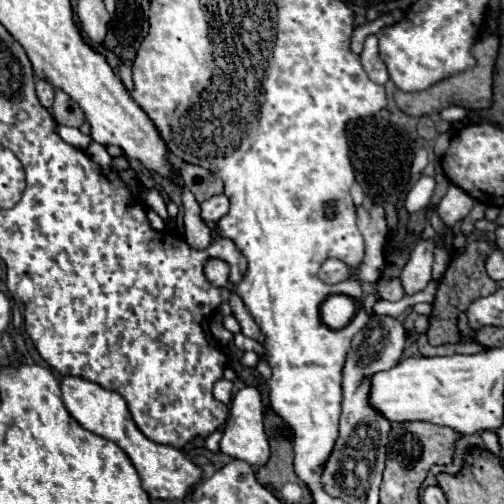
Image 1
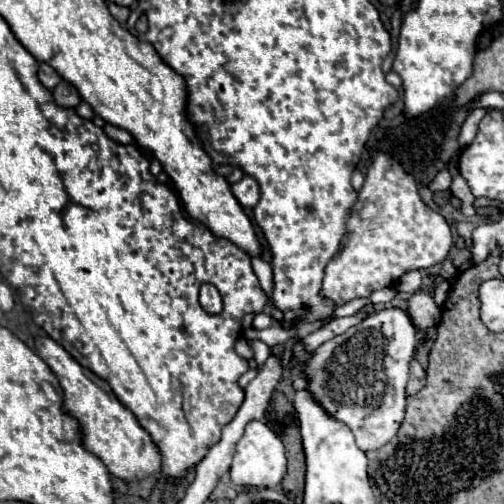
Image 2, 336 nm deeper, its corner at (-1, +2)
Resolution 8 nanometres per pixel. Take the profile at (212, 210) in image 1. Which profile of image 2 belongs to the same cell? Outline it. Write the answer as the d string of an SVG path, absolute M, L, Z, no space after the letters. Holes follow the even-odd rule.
M245 175L239 183L231 185L231 191L235 195L235 199L243 205L243 207L255 207L257 201L259 201L259 185L253 177Z

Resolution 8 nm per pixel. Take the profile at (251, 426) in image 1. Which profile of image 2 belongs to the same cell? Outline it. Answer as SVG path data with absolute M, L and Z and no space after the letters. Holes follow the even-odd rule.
M251 421L245 427L241 441L237 443L231 463L231 481L241 487L277 487L285 471L287 471L287 461L281 439L267 427L267 423Z

